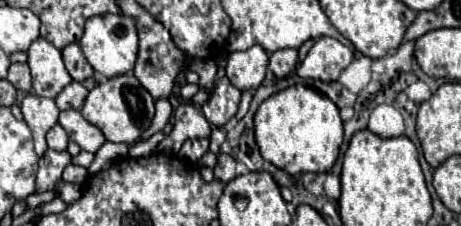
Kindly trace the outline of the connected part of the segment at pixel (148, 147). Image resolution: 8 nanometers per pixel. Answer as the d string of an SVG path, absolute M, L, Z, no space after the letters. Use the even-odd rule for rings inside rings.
M156 132L150 140L142 142L142 144L140 144L140 148L132 148L132 150L130 150L130 156L134 156L134 158L150 156L150 154L154 154L154 152L156 152L156 146L158 146L162 140L164 140L164 132Z

